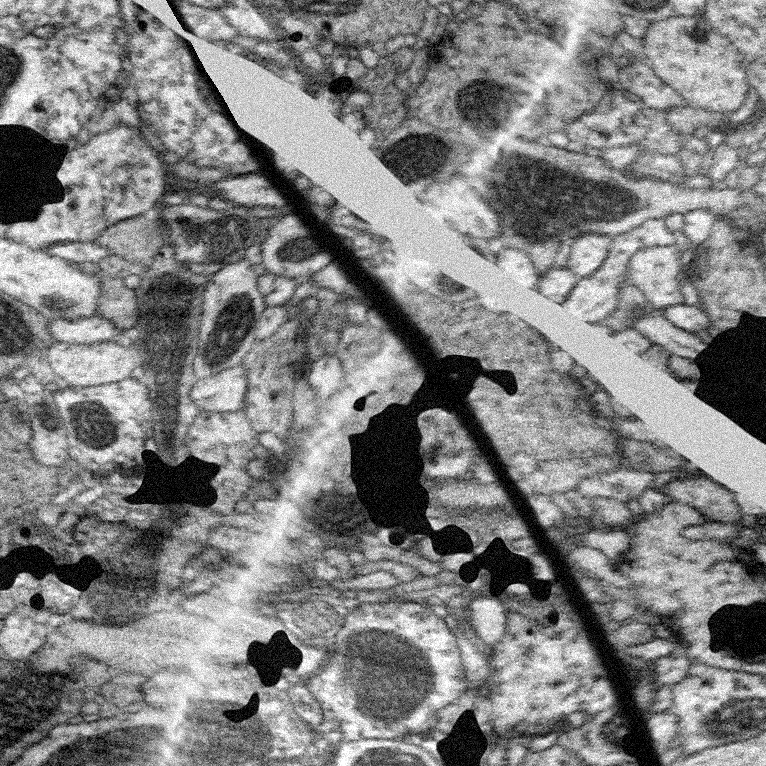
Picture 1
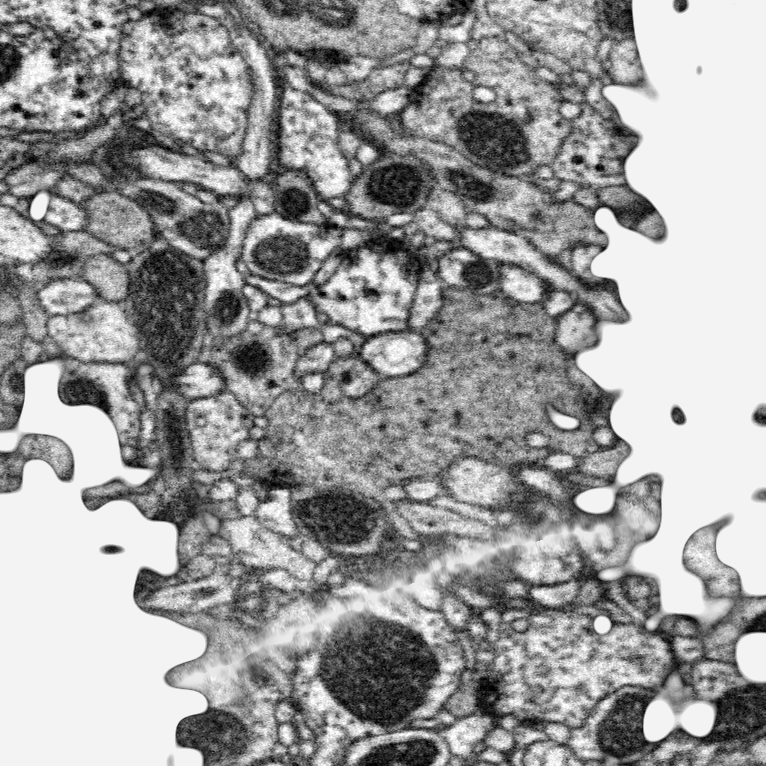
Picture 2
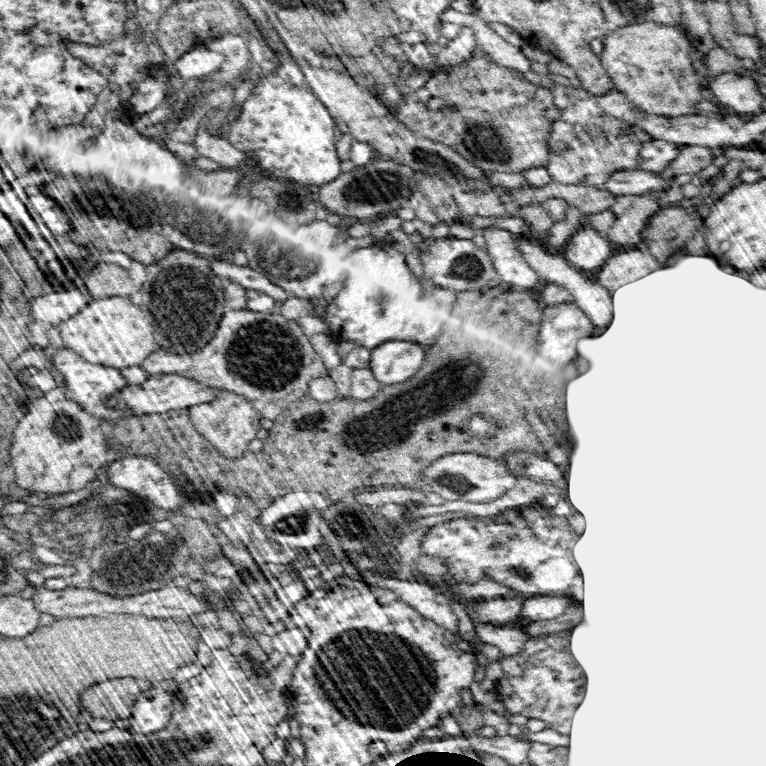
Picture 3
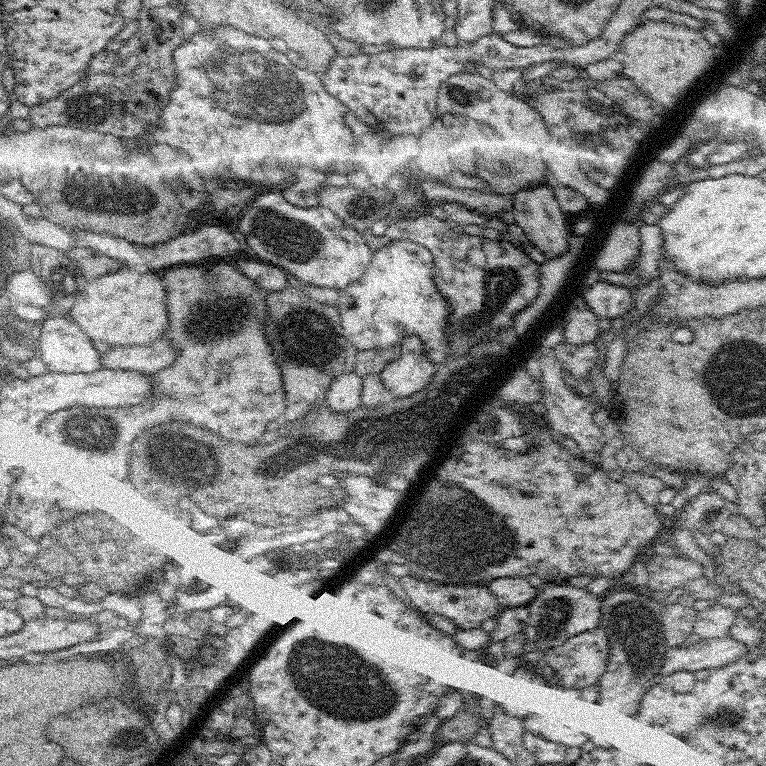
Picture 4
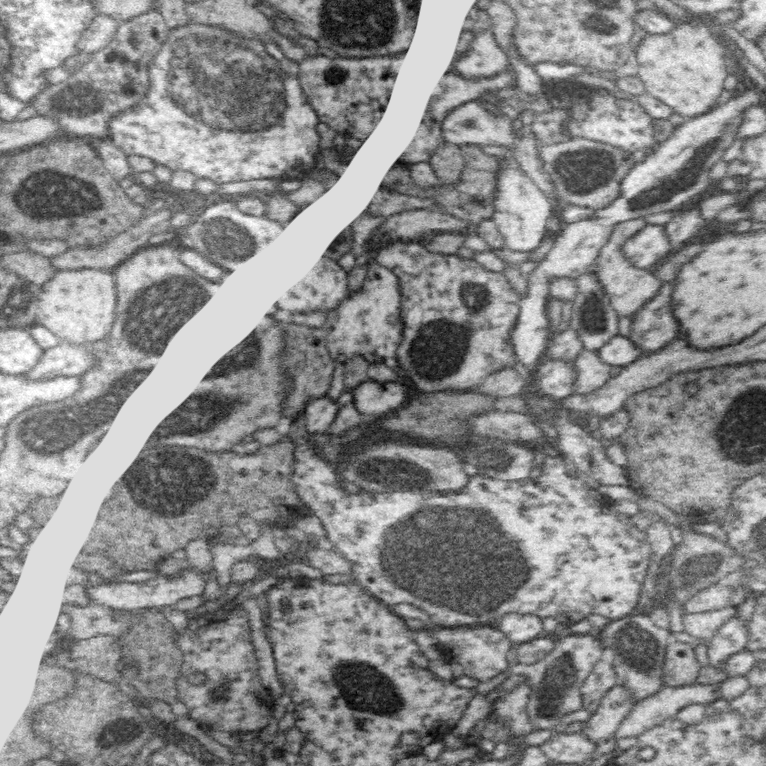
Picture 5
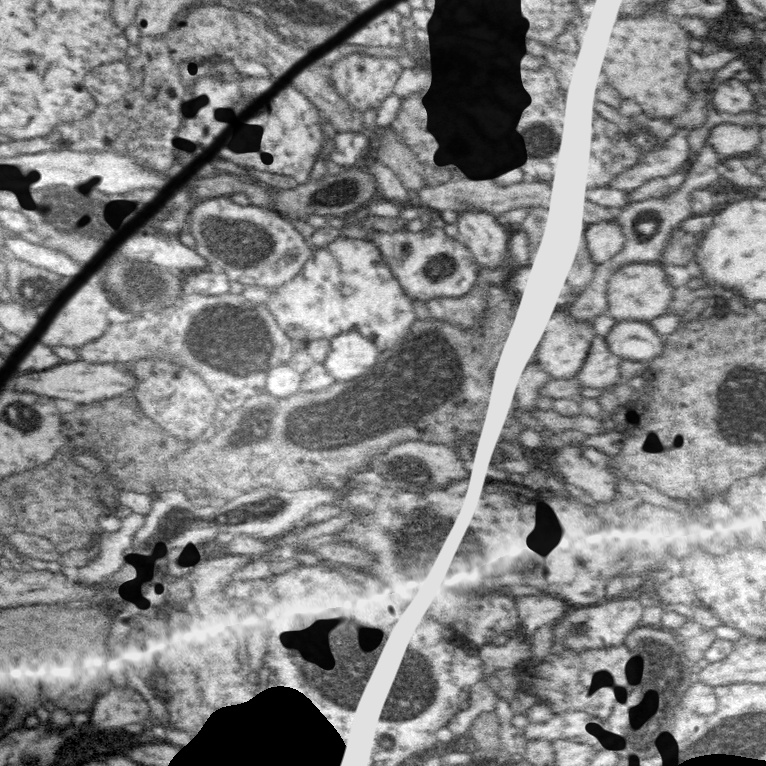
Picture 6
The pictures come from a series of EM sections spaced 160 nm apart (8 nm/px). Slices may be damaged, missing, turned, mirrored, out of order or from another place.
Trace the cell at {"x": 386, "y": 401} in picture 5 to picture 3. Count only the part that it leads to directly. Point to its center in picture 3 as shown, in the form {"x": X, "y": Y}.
{"x": 395, "y": 361}

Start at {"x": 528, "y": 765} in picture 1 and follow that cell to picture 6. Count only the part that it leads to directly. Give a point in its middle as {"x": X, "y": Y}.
{"x": 572, "y": 758}

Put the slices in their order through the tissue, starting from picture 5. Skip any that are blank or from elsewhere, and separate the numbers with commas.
5, 4, 6, 3, 2, 1

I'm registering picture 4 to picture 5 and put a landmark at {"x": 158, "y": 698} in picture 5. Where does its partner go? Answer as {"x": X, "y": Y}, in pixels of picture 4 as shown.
{"x": 153, "y": 716}

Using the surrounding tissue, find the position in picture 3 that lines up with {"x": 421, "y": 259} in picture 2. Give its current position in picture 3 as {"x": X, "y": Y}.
{"x": 418, "y": 254}

